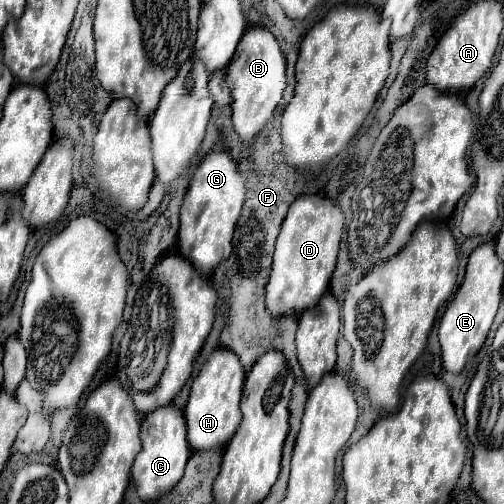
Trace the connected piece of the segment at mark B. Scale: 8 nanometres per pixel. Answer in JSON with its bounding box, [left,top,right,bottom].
[227,27,285,143]

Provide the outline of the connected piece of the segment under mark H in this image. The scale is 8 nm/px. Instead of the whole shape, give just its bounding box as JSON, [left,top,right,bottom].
[185,349,245,451]

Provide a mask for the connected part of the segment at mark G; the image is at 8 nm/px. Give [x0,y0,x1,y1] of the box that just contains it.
[179,143,245,275]

